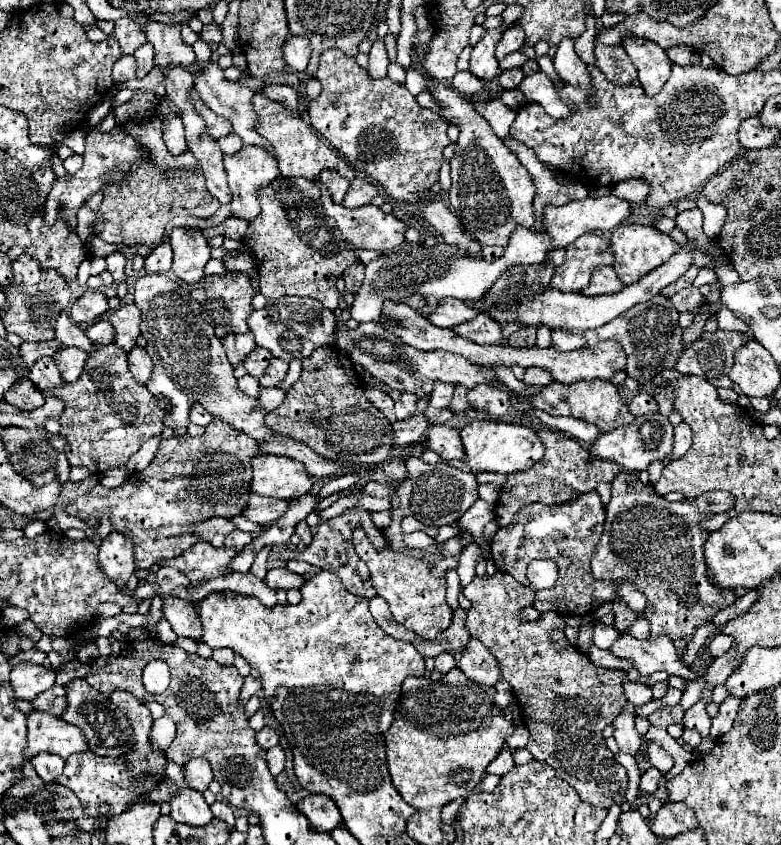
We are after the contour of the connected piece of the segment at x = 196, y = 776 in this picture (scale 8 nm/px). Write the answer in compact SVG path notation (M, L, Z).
M191 759L191 763L185 763L185 777L193 789L205 791L213 781L213 771L205 759Z

